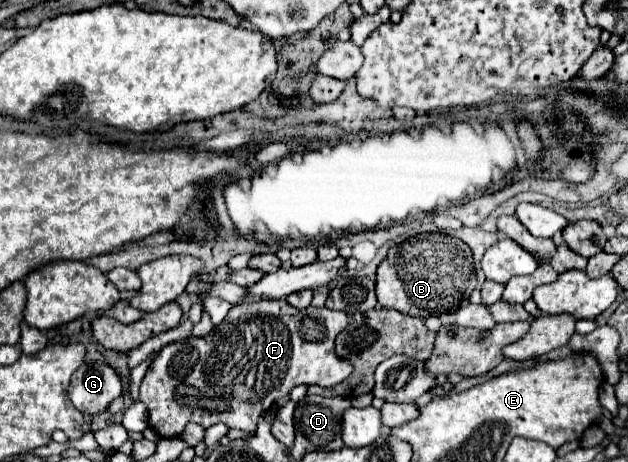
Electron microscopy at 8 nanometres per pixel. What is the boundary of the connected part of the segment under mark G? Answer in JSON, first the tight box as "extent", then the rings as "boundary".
{"extent":[70,360,122,416],"boundary":[[[96,360],[84,362],[70,382],[70,400],[72,404],[90,416],[104,414],[112,400],[122,396],[122,382],[114,368]]]}

